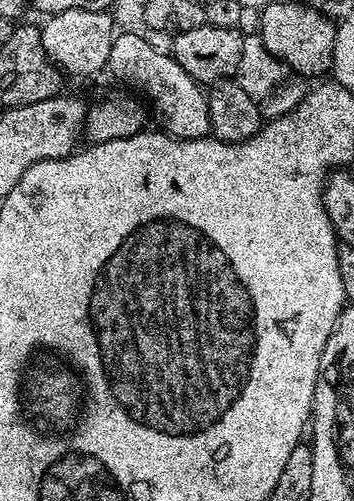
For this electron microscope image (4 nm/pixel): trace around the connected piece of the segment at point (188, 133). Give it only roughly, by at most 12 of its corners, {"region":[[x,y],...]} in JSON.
{"region":[[120,31],[108,69],[161,111],[166,131],[212,129],[208,95],[179,62]]}

